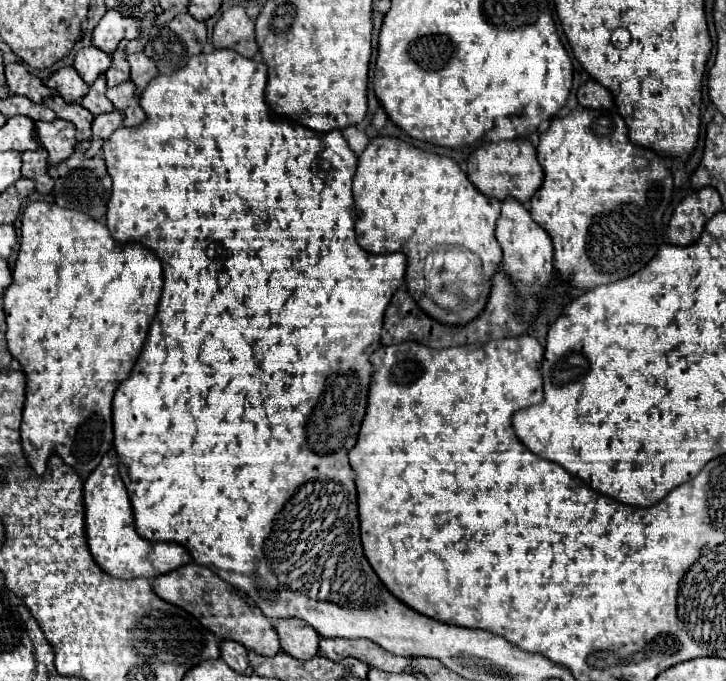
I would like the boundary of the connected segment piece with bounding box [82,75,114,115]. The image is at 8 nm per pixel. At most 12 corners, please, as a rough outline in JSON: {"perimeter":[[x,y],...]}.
{"perimeter":[[100,75],[82,107],[92,115],[114,111],[106,97],[106,77]]}

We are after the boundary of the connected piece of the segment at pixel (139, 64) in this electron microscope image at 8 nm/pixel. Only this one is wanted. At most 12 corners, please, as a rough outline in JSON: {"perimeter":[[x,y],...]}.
{"perimeter":[[144,53],[128,55],[132,81],[140,97],[158,75]]}

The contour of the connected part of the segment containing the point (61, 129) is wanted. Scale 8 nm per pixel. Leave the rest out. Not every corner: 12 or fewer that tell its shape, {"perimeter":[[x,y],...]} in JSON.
{"perimeter":[[38,121],[48,163],[66,161],[76,147],[70,121]]}

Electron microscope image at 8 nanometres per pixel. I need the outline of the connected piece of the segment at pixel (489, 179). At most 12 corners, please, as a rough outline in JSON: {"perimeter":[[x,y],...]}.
{"perimeter":[[528,139],[484,143],[468,179],[486,197],[526,203],[544,171]]}

